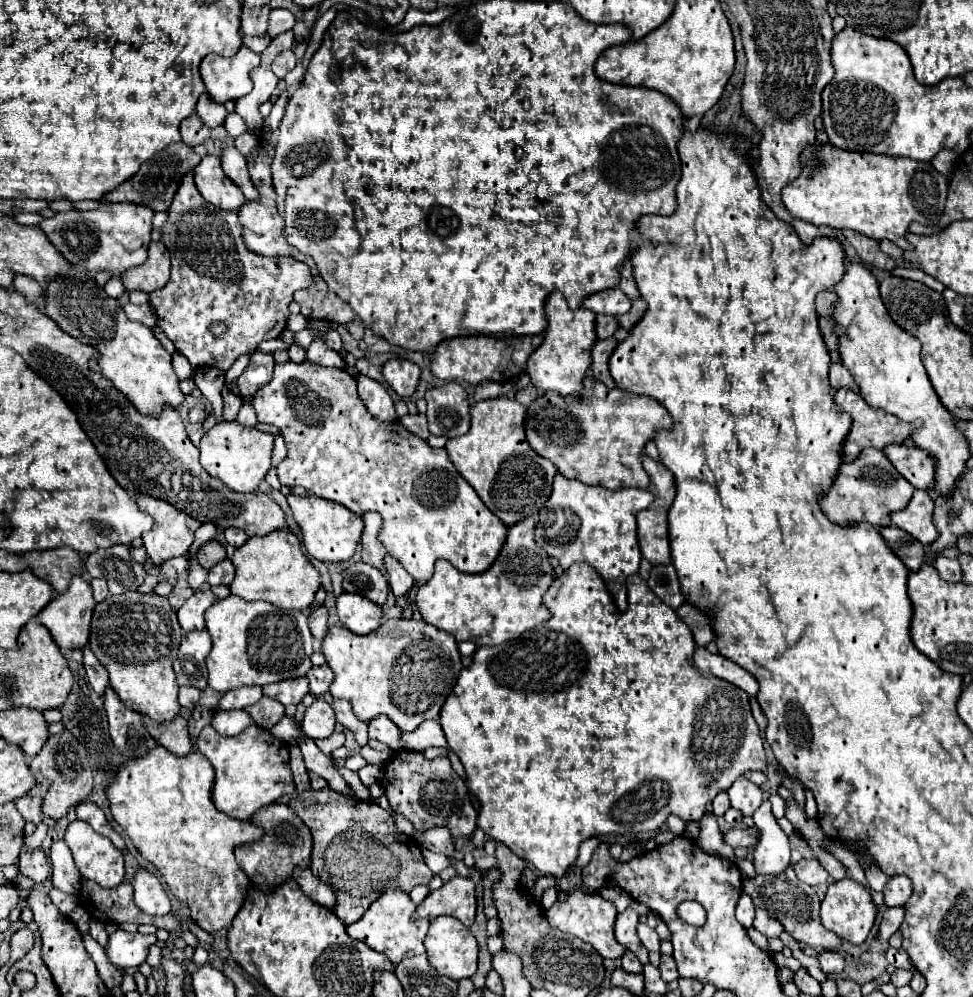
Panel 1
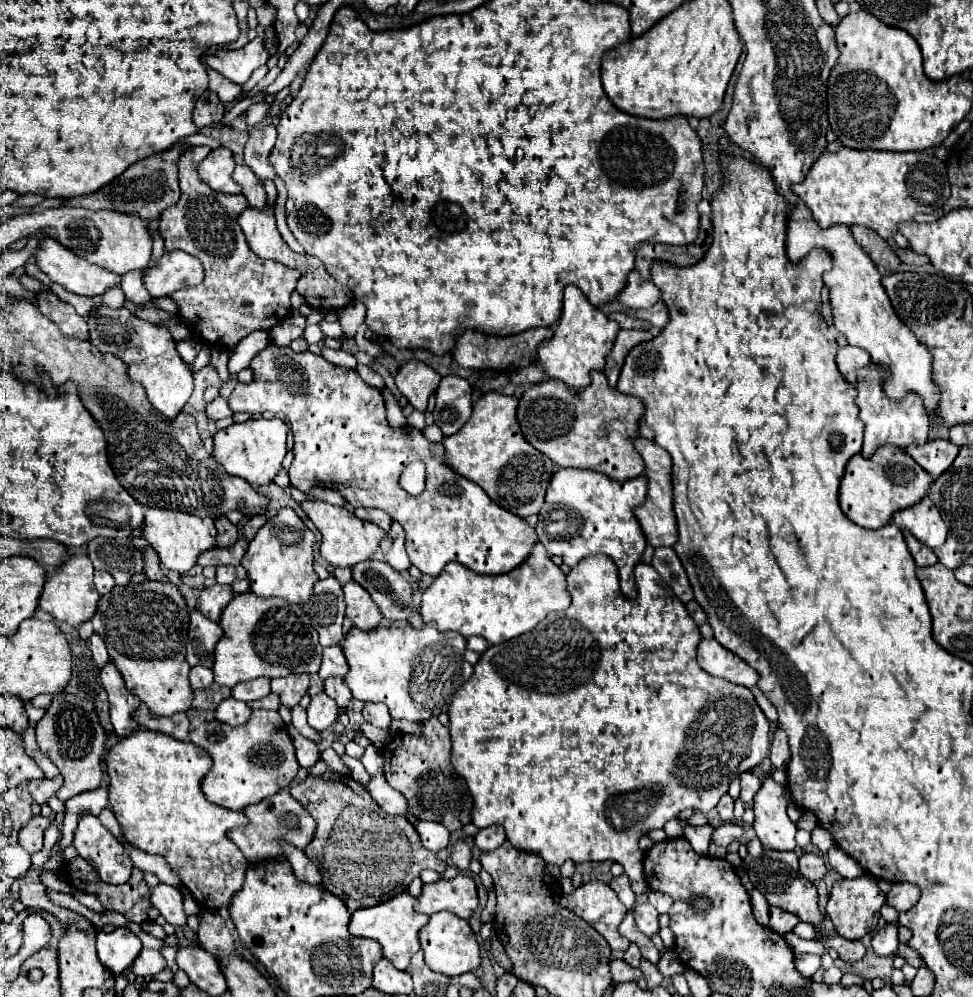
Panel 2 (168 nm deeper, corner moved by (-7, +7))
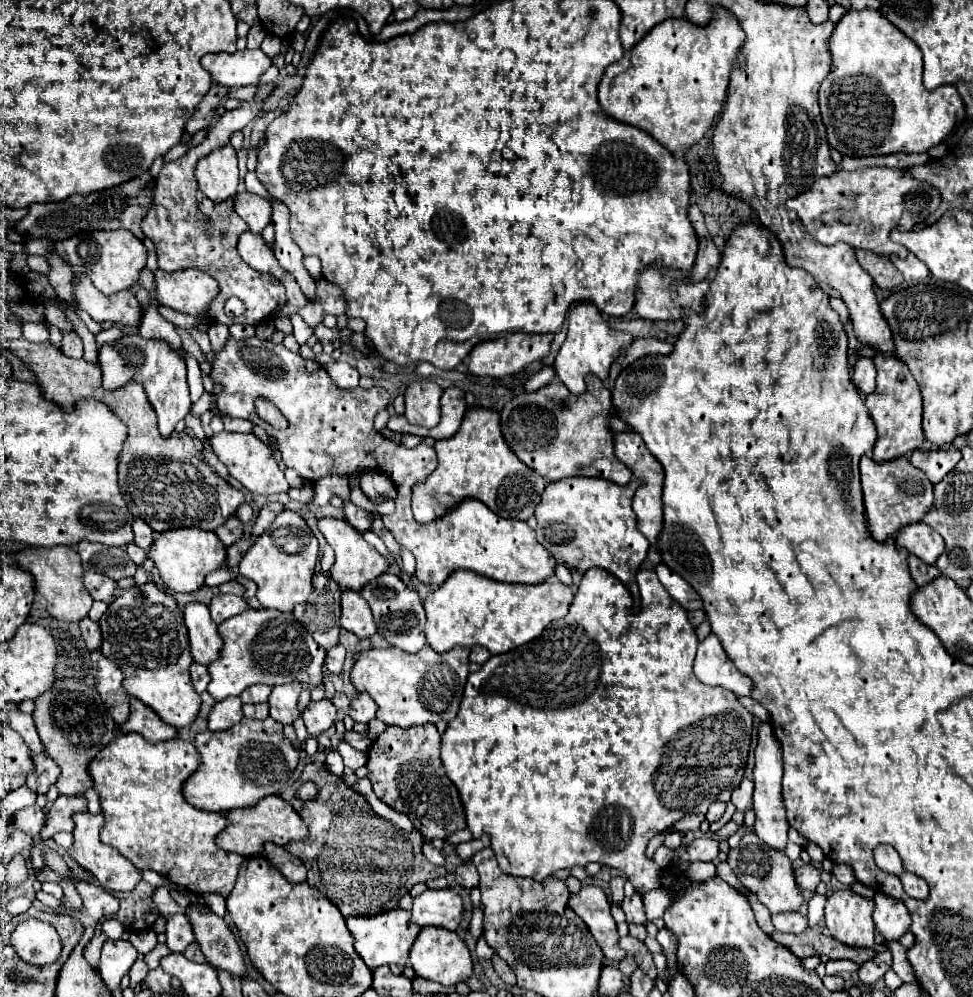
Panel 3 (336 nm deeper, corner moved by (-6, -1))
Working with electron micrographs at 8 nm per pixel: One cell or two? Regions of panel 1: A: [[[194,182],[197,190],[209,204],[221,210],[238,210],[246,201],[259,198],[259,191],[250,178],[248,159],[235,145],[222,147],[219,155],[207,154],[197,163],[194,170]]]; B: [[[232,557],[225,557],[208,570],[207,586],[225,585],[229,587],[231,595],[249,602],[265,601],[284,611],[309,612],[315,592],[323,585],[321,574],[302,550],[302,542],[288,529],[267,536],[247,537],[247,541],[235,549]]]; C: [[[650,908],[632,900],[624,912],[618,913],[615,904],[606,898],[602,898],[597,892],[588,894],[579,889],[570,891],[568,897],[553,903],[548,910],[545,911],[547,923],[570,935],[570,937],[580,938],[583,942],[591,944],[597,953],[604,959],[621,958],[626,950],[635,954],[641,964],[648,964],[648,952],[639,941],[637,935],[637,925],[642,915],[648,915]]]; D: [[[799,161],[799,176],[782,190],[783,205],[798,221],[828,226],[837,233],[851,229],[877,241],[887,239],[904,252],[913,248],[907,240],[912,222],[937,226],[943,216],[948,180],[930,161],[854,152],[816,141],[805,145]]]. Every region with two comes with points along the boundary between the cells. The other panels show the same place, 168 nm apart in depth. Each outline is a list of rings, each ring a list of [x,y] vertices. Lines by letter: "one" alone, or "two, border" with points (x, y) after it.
A: two, border (219, 155), (220, 165), (224, 173), (238, 187), (246, 200)
B: two, border (230, 559), (234, 565), (235, 572), (229, 586)
C: two, border (618, 913), (615, 916), (613, 927), (614, 937), (626, 949)
D: one

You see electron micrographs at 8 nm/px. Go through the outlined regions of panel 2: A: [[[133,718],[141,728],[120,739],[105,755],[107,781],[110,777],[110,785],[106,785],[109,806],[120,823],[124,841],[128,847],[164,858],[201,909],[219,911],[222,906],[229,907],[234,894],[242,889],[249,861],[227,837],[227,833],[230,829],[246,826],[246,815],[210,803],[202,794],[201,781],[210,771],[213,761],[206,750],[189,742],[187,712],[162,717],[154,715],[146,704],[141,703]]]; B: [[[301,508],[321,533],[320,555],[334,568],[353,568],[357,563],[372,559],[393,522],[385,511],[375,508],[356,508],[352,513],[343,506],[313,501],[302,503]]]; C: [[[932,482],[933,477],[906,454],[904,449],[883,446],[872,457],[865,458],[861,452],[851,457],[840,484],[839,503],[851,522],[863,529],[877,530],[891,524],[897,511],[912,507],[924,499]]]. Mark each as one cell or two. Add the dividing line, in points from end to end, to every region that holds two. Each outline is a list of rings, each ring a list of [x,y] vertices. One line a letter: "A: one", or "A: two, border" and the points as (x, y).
A: two, border (141, 728), (164, 732), (179, 740), (188, 742)
B: two, border (353, 514), (372, 522), (385, 532)
C: one

